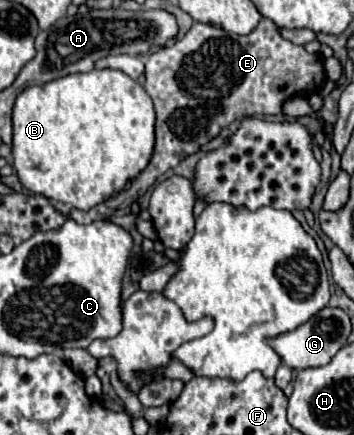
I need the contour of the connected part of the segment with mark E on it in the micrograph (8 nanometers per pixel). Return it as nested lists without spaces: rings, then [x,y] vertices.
[[[264,18],[248,36],[238,36],[210,24],[192,24],[190,32],[174,46],[150,54],[146,60],[146,92],[156,110],[156,146],[148,166],[118,196],[90,208],[88,212],[66,212],[78,224],[108,218],[114,210],[138,200],[158,176],[178,166],[188,154],[196,154],[202,144],[218,136],[230,122],[246,114],[280,114],[284,100],[298,92],[318,92],[326,80],[320,54],[308,54],[280,36],[280,28]]]

